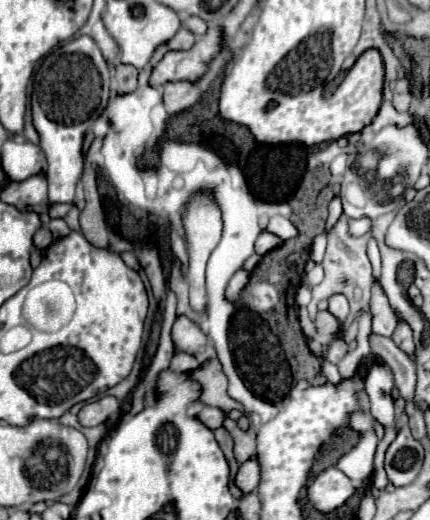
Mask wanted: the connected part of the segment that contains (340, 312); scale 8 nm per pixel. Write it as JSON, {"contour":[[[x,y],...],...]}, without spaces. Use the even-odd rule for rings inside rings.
{"contour":[[[341,294],[331,296],[331,300],[329,300],[329,312],[339,320],[339,324],[343,324],[345,318],[347,318],[347,314],[349,314],[349,304],[347,304],[345,296],[341,296]]]}

